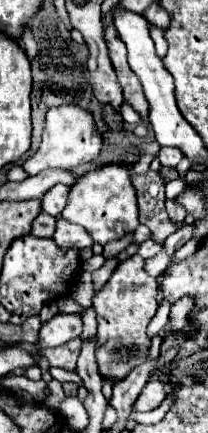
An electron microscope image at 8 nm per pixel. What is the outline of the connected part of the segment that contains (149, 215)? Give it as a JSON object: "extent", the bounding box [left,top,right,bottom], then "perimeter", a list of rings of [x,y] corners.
{"extent":[132,170,176,242],"perimeter":[[[148,170],[142,176],[132,176],[132,184],[138,192],[140,224],[150,228],[154,242],[164,242],[176,230],[176,226],[170,224],[164,208],[164,180],[158,176],[158,172]]]}

